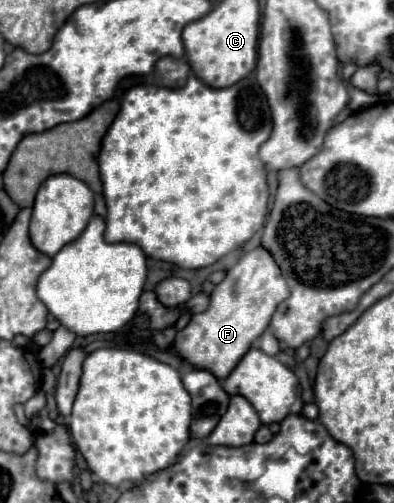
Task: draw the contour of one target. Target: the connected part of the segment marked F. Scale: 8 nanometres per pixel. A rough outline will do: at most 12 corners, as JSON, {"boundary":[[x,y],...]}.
{"boundary":[[245,252],[173,348],[223,380],[265,332],[287,282]]}

